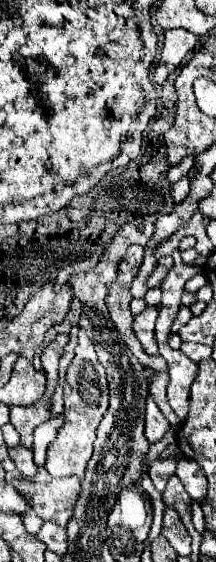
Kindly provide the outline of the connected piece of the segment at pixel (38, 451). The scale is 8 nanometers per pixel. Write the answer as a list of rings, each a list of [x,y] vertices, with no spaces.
[[[63,414],[57,418],[51,418],[51,420],[47,420],[47,422],[43,422],[41,426],[37,426],[35,428],[35,464],[37,466],[43,466],[45,464],[45,450],[47,450],[47,446],[55,440],[55,436],[57,436],[57,432],[59,432],[59,428],[61,428],[61,424],[63,424]]]

